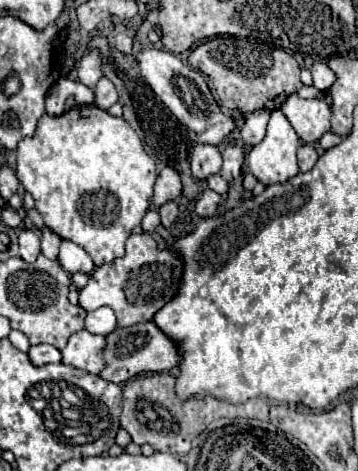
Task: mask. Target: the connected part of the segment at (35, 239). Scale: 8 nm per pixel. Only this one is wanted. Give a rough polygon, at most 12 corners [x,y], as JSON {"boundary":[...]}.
{"boundary":[[35,229],[19,233],[19,257],[33,263],[39,253]]}

